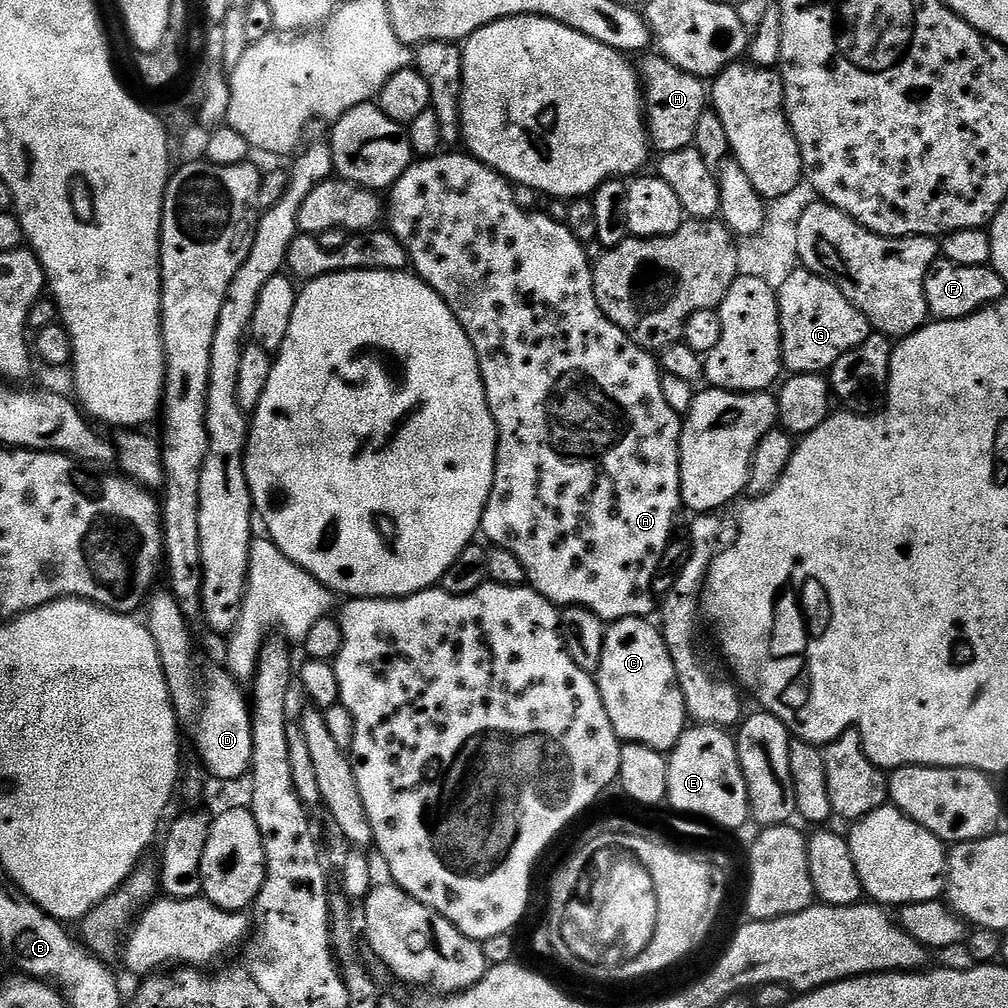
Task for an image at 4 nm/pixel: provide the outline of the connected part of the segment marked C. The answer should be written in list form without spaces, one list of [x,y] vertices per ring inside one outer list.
[[[642,616],[611,621],[604,634],[602,662],[594,679],[621,741],[650,746],[667,754],[678,742],[690,717],[663,631],[652,622]]]

